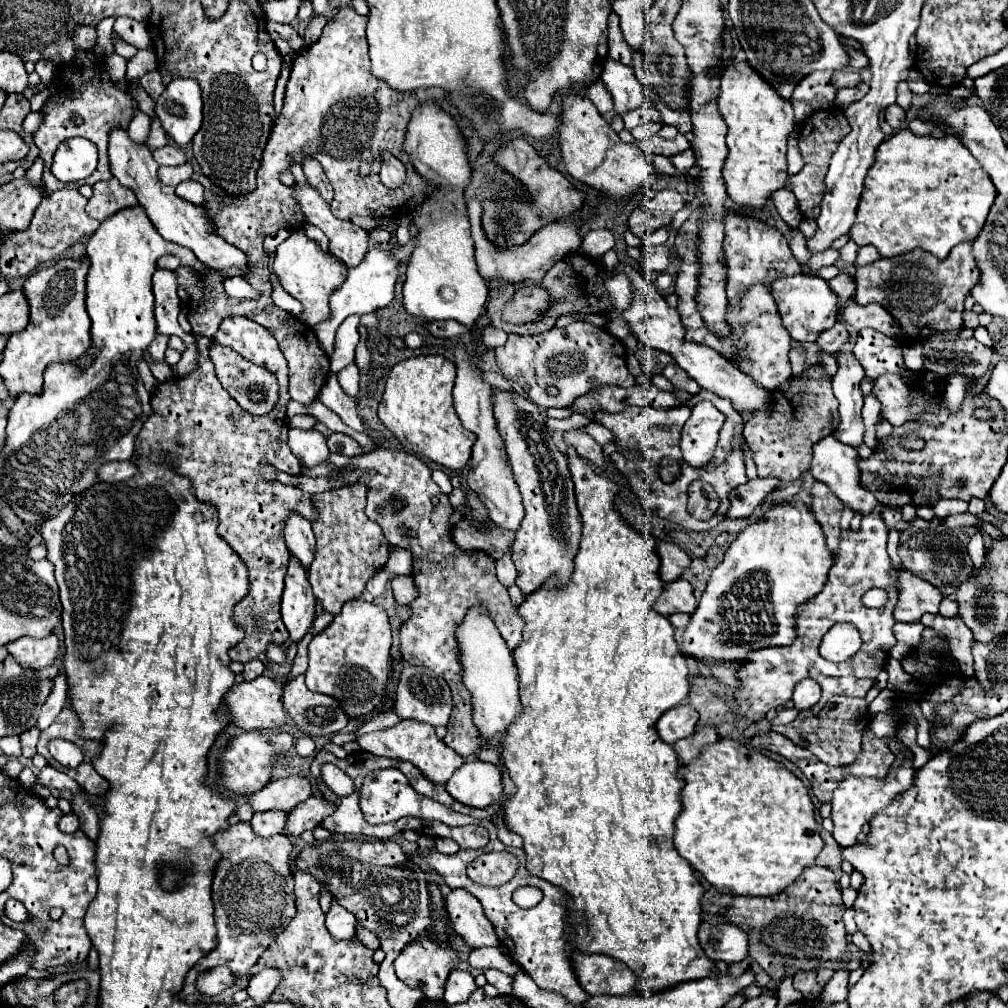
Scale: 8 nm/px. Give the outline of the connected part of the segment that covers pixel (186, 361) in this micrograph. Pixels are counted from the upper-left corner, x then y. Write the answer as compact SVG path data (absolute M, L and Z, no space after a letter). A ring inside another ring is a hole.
M184 340L184 344L186 344L186 352L173 367L176 376L186 376L196 368L196 340Z

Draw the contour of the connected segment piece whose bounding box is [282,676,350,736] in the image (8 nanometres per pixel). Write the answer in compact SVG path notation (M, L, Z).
M304 676L288 682L282 702L290 718L308 736L336 734L350 720L344 708L340 708L340 704L332 696L310 692L304 684Z

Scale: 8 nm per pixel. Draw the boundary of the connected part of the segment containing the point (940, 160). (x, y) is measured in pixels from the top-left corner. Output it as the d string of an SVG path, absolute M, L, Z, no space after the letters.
M906 128L880 144L876 160L866 174L864 192L856 212L856 224L850 228L848 236L858 246L876 246L876 250L884 258L922 248L944 260L956 244L976 240L980 228L986 222L990 206L994 204L994 198L996 188L990 176L980 168L978 160L968 152L968 148L964 148L960 140L956 140L956 136L914 136Z

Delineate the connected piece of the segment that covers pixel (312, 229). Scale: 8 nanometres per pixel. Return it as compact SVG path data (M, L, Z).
M306 226L306 230L304 230L312 240L316 240L324 251L328 251L329 249L329 240L325 236L324 232L320 230L320 228L316 228L316 226Z

